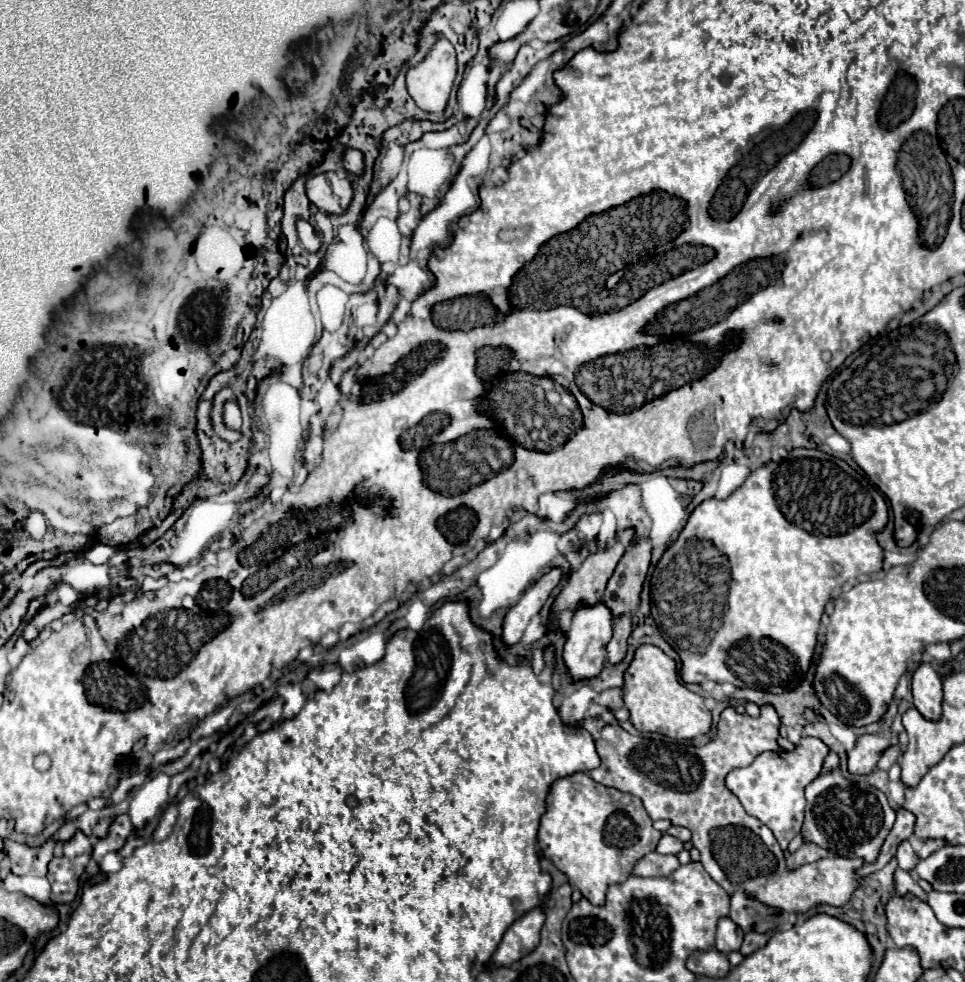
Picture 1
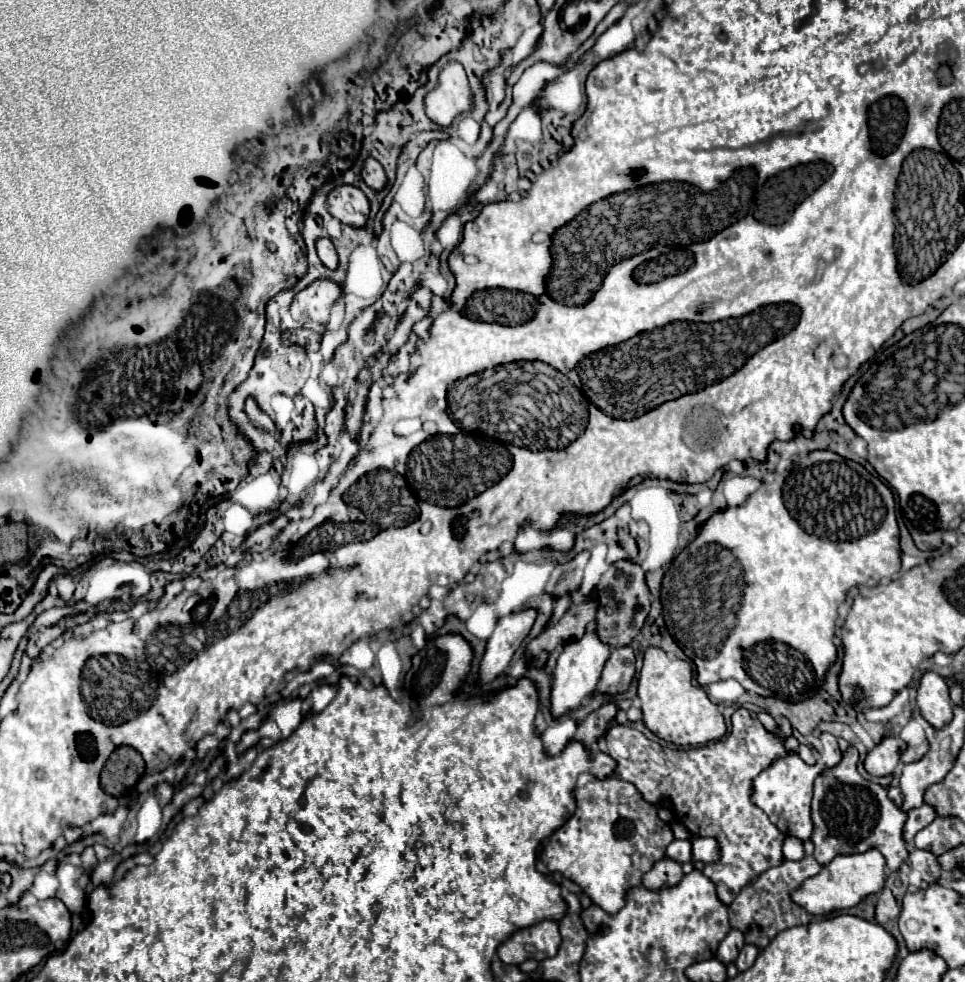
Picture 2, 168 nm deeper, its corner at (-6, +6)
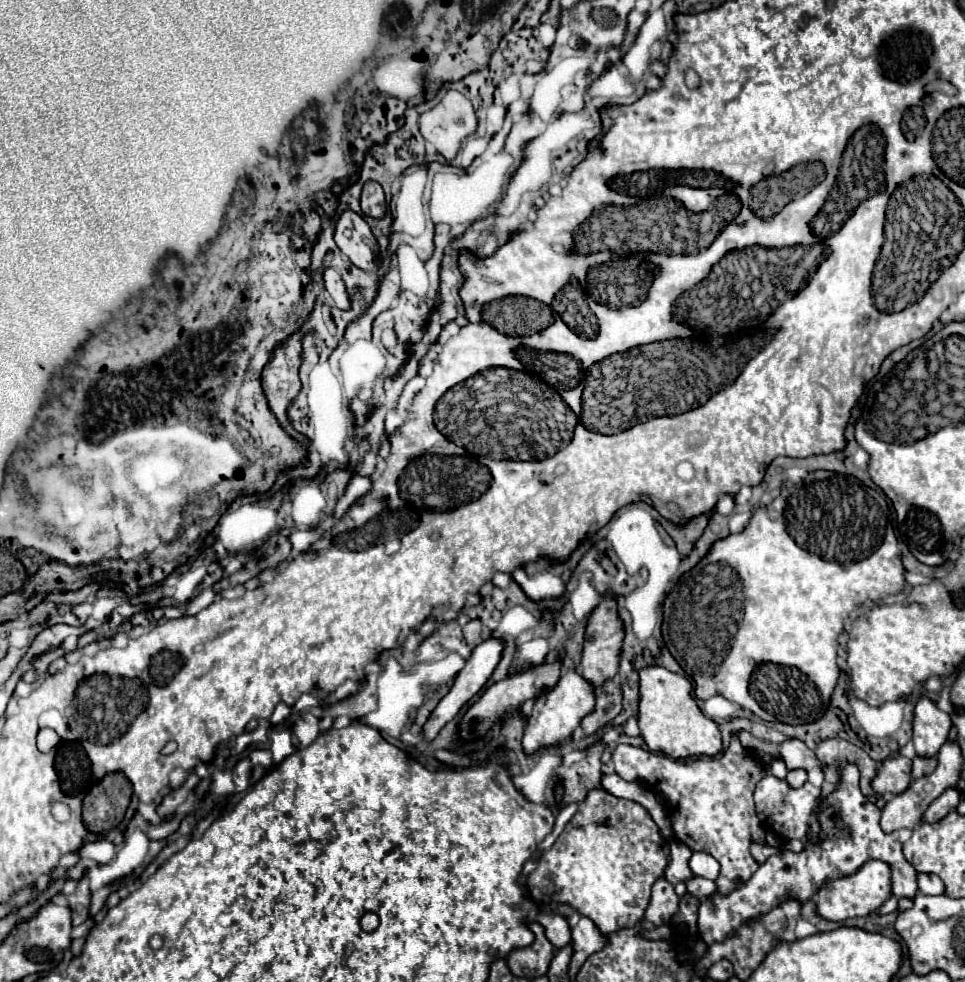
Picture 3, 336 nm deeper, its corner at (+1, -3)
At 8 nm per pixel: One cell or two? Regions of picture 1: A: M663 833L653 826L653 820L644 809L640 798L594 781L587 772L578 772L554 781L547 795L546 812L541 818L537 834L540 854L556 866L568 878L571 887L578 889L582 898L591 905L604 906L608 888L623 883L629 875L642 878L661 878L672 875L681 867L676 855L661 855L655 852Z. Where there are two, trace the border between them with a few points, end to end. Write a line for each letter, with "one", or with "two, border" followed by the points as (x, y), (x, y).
A: two, border (654, 852), (648, 852), (632, 868), (632, 873)

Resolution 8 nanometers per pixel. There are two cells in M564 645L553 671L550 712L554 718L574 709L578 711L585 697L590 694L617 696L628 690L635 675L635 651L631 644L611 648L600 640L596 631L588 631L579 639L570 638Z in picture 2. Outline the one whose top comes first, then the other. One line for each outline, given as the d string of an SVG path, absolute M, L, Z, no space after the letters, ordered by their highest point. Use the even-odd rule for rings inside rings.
M596 631L585 632L579 639L570 638L564 645L553 671L550 712L554 718L574 709L578 711L585 697L595 693L602 670L611 654L610 645L600 640Z
M631 644L611 648L610 657L602 670L595 693L617 696L628 690L635 675L634 653Z

